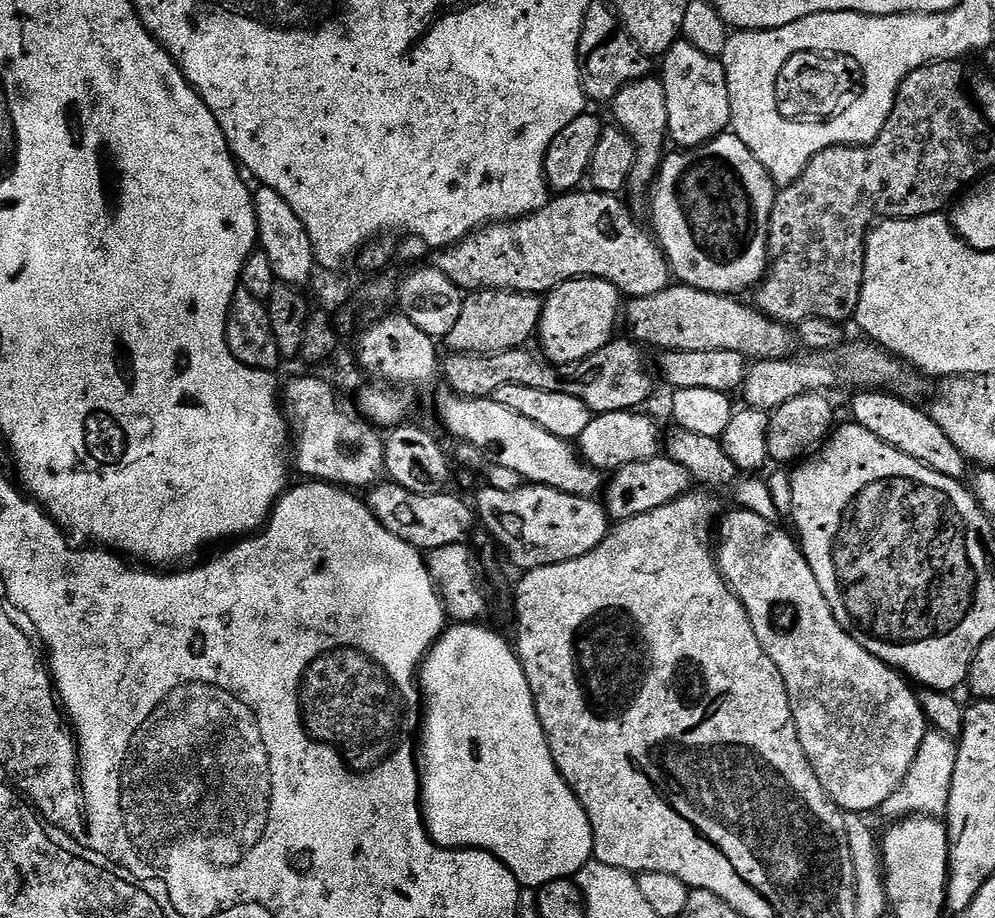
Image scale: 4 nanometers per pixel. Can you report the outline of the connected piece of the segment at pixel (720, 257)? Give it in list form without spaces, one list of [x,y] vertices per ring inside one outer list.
[[[734,134],[715,136],[701,148],[669,151],[650,189],[650,228],[664,250],[675,279],[703,292],[740,294],[743,288],[755,289],[764,279],[770,263],[768,223],[777,191],[762,162],[758,162],[758,158],[746,150],[746,142]]]

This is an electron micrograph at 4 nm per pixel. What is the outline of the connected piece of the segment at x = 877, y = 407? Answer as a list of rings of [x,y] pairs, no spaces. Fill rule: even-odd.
[[[860,390],[857,392],[860,393],[852,400],[851,419],[855,423],[870,430],[870,434],[874,434],[874,438],[882,438],[882,442],[894,446],[894,450],[928,465],[938,474],[949,476],[955,480],[963,477],[964,467],[966,467],[964,455],[958,450],[958,446],[954,446],[954,442],[950,442],[950,438],[946,438],[942,426],[938,426],[938,422],[934,422],[934,418],[925,409],[923,412],[922,409],[907,404],[909,402],[907,399],[896,394],[889,394],[884,390]]]

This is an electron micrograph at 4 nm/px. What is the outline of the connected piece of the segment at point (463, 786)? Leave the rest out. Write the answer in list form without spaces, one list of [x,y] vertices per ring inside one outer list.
[[[483,623],[452,624],[445,627],[436,645],[428,651],[423,664],[420,665],[418,683],[422,697],[422,727],[418,733],[418,771],[420,780],[420,802],[424,813],[424,827],[432,841],[444,848],[481,848],[498,858],[516,875],[516,881],[528,890],[535,890],[555,880],[566,880],[581,872],[584,865],[593,859],[592,827],[590,818],[586,818],[586,810],[572,793],[572,787],[565,782],[554,758],[550,754],[550,746],[546,734],[542,730],[542,722],[538,718],[536,703],[530,690],[530,682],[526,682],[526,674],[520,665],[515,647],[508,644],[496,632],[483,628]]]

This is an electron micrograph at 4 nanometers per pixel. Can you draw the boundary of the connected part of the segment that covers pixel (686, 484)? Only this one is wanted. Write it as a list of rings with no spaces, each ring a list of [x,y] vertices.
[[[661,454],[642,462],[630,462],[630,466],[622,466],[617,472],[611,473],[602,488],[602,505],[609,517],[619,522],[650,510],[658,510],[658,506],[674,502],[693,491],[693,488],[690,470],[686,470],[686,466],[678,466],[678,462],[674,462],[667,454]]]

